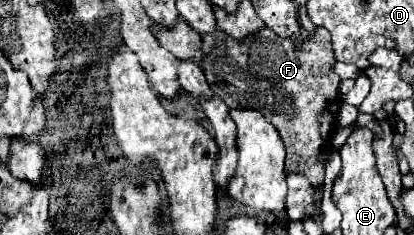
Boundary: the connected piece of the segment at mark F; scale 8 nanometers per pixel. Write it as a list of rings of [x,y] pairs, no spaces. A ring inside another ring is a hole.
[[[219,27],[215,31],[201,35],[201,69],[205,73],[205,79],[215,95],[219,95],[227,107],[241,107],[241,109],[257,109],[265,115],[265,119],[277,127],[285,149],[285,171],[299,171],[305,173],[311,181],[311,185],[321,185],[325,177],[325,167],[317,161],[319,151],[323,145],[329,143],[331,139],[331,129],[335,127],[337,121],[337,111],[339,111],[339,97],[337,97],[337,85],[339,77],[333,73],[331,65],[335,63],[333,49],[331,49],[331,37],[329,31],[323,27],[315,27],[315,31],[299,41],[293,41],[291,37],[281,37],[267,27],[259,29],[257,33],[243,37],[243,39],[233,39],[227,37],[227,33]]]

